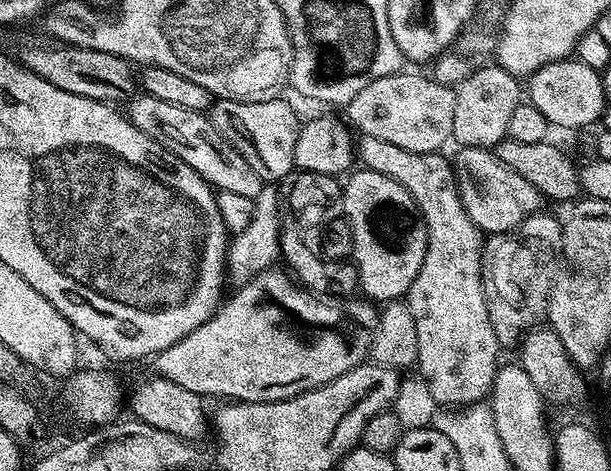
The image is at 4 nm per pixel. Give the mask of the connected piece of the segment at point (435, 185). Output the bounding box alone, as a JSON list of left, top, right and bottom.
[356,135,500,407]

